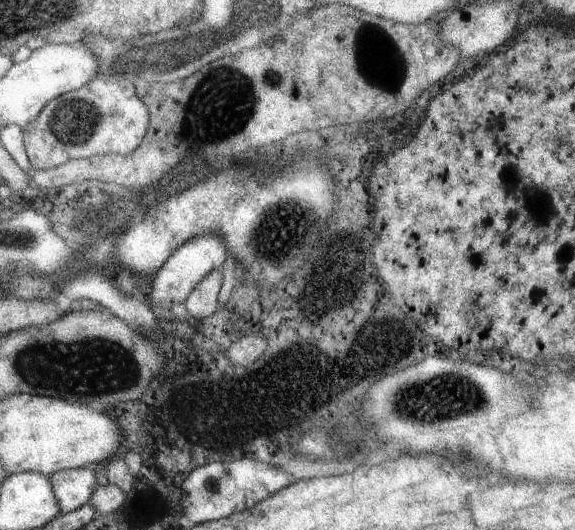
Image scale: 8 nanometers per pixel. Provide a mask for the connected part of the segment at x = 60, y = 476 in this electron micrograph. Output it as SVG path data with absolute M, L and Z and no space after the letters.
M64 469L50 474L49 478L54 497L60 505L60 513L63 514L90 502L94 489L98 487L94 469Z

